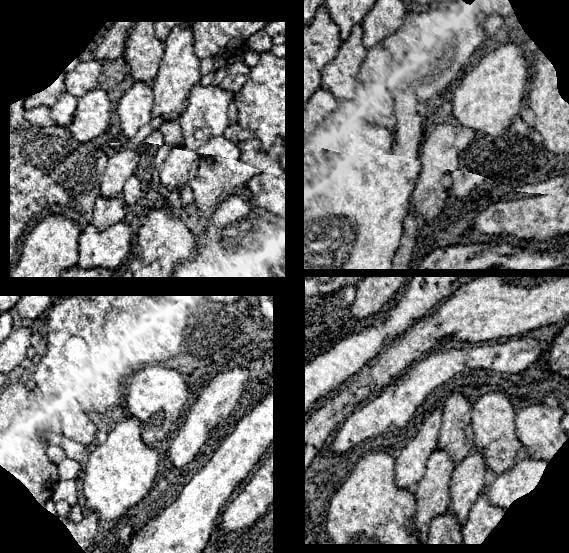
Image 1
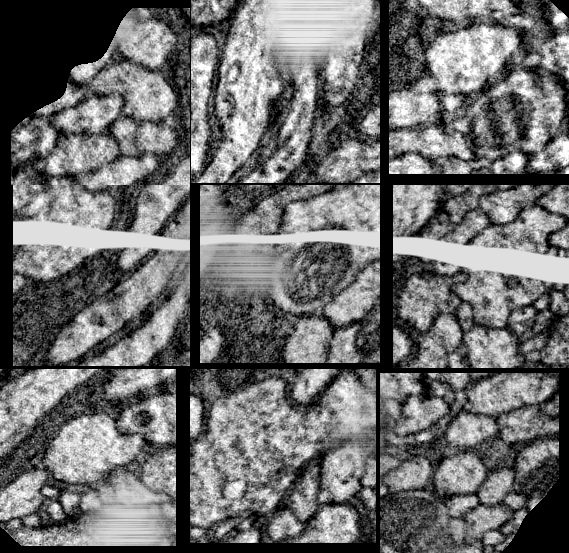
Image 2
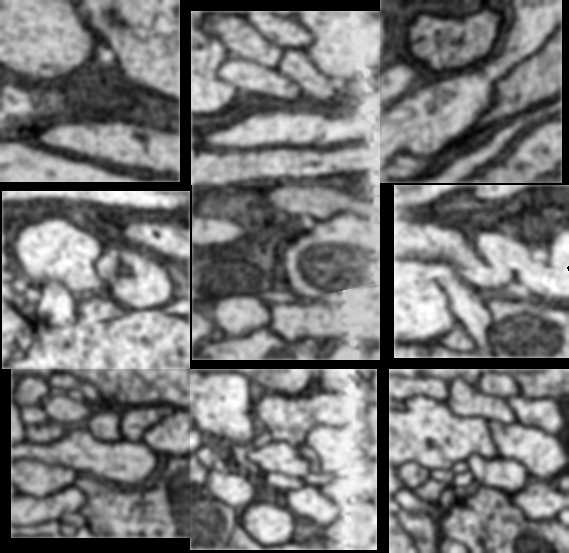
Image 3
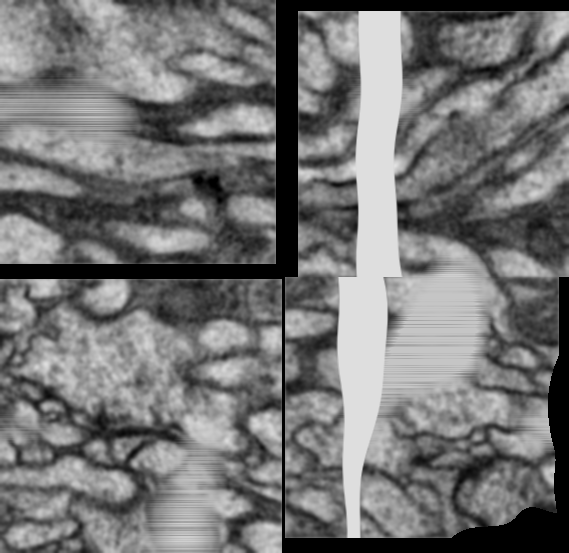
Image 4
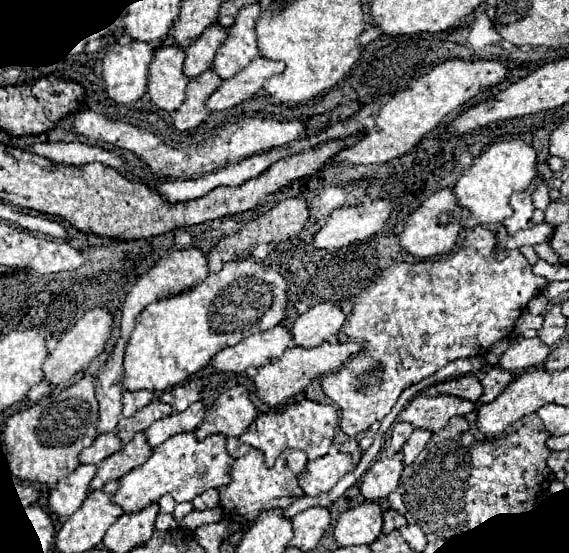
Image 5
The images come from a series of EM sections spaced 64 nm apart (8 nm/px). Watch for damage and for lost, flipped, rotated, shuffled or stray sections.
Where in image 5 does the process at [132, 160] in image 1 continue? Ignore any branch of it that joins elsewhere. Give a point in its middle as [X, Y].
[382, 479]

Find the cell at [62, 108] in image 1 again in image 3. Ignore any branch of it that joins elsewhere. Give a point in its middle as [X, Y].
[239, 539]

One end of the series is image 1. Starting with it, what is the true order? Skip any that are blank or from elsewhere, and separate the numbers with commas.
1, 2, 3, 4, 5

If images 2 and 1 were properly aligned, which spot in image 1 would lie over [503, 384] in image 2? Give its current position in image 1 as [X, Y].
[185, 69]

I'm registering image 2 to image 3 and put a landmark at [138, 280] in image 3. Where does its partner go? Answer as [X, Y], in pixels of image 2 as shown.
[163, 413]

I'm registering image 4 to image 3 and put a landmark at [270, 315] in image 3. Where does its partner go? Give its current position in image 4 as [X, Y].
[247, 336]

